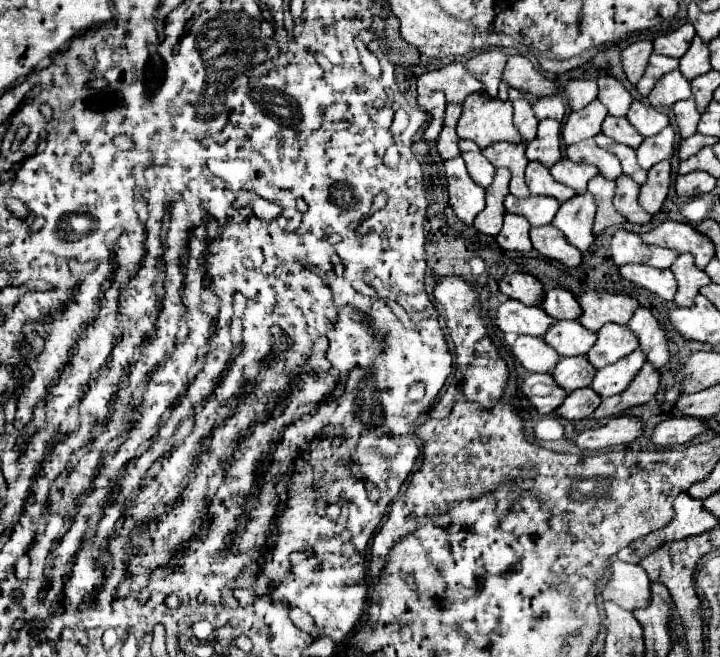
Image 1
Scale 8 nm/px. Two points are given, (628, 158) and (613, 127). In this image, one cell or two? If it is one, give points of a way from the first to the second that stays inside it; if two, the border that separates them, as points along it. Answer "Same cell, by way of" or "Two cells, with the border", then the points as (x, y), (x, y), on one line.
Two cells, with the border (602, 133), (605, 134), (605, 136), (608, 136), (609, 138), (612, 138), (613, 140), (620, 142), (621, 144), (626, 144), (627, 146), (636, 149)

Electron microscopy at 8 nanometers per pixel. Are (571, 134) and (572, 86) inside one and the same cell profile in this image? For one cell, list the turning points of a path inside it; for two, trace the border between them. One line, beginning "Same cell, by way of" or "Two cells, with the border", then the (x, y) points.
Two cells, with the border (569, 110), (575, 111), (581, 110), (581, 108), (585, 109), (585, 106), (588, 106), (591, 102), (594, 102), (597, 99)

